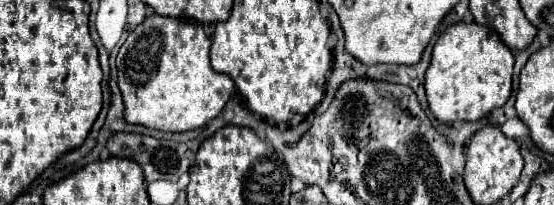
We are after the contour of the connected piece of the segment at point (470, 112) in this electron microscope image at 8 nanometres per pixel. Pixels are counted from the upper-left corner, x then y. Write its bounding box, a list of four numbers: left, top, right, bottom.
[425,24,513,124]

